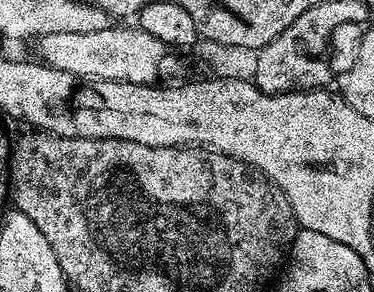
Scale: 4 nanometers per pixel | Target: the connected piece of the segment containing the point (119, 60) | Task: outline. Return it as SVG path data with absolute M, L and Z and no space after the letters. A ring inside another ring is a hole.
M109 27L102 31L58 31L46 33L39 38L39 60L45 65L58 71L66 71L77 79L91 79L94 81L117 81L118 83L138 83L139 85L157 84L172 68L176 61L172 58L173 50L162 39L154 39L145 29L133 27L133 29L115 29Z

